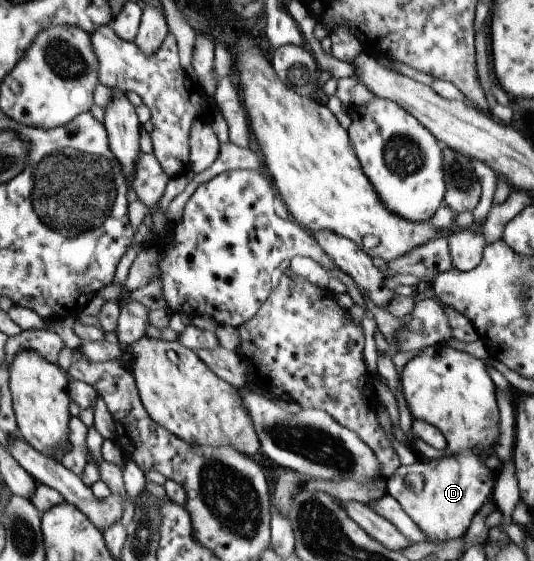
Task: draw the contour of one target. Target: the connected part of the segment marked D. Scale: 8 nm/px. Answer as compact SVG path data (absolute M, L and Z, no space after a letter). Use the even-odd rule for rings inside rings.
M465 452L448 454L442 460L416 459L409 466L399 465L394 473L384 481L384 492L393 497L402 511L422 531L424 542L441 544L457 540L465 535L472 517L486 501L495 484L496 471L484 467L484 452ZM406 475L420 475L423 485L419 491L413 491L404 485Z

